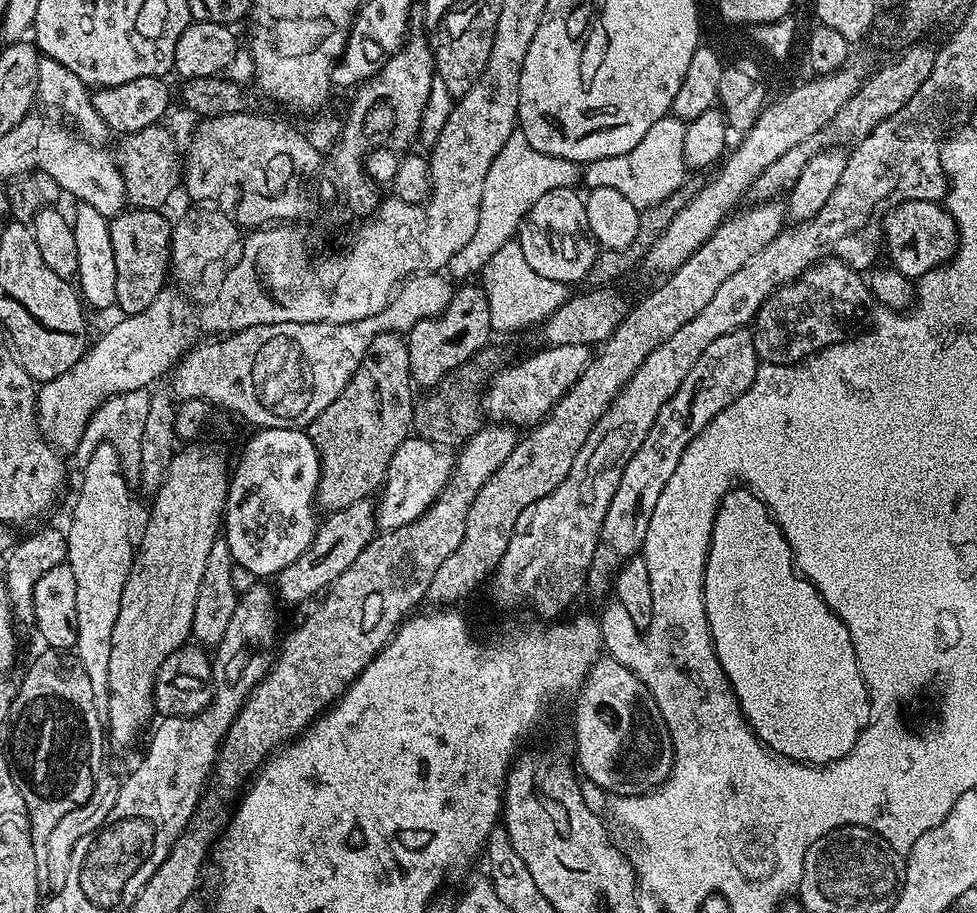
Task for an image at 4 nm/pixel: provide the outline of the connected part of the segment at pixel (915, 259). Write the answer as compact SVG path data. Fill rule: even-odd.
M907 200L896 208L890 209L884 217L882 225L882 244L888 247L888 256L891 267L909 278L919 278L926 275L932 268L940 264L946 264L956 252L958 237L956 234L956 223L948 213L943 203L934 200Z

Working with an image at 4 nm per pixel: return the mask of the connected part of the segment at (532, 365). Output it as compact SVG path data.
M554 345L542 348L541 352L526 357L521 364L509 363L492 377L482 400L486 405L487 415L493 421L507 422L513 426L539 424L582 374L590 359L590 348L586 345Z

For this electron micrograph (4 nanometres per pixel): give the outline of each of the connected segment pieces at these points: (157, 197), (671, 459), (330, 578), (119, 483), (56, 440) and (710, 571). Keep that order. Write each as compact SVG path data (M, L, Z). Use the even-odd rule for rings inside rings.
M163 123L151 124L137 132L129 132L115 153L116 167L124 179L124 199L134 208L163 209L175 188L182 184L182 152L176 149L172 132Z
M747 327L736 328L730 334L722 334L722 338L714 338L714 342L702 350L702 358L690 366L690 374L682 378L682 386L678 386L666 406L658 410L658 418L654 418L650 434L642 438L642 446L638 446L622 470L622 482L618 482L618 490L614 490L614 498L610 498L610 510L606 510L600 541L588 567L586 588L589 593L592 591L596 596L604 596L608 592L609 595L621 564L643 549L650 514L654 514L654 506L658 506L658 498L662 498L662 490L666 482L670 482L670 474L674 474L686 446L690 446L693 438L719 412L726 410L734 398L748 389L750 382L754 382L757 367L758 357Z
M371 499L359 500L345 508L337 508L327 513L329 516L319 521L310 546L290 566L286 566L275 577L274 592L288 604L300 604L311 596L319 597L345 570L366 550L372 537L377 535L376 514Z
M100 442L95 445L96 448L92 452L92 457L84 464L84 481L80 484L80 497L76 500L76 505L72 508L72 521L66 527L66 535L68 537L68 558L67 564L74 574L74 582L76 583L76 609L78 610L78 638L74 654L82 662L82 670L86 670L86 675L90 677L90 690L94 690L94 706L101 714L107 713L108 710L108 682L110 680L110 638L114 634L114 622L118 622L118 606L122 602L122 589L126 587L126 578L132 569L132 557L134 555L134 536L128 533L128 523L132 520L132 496L128 493L128 484L124 481L125 469L122 467L116 448L113 444Z
M172 286L159 292L146 310L120 319L124 320L102 333L100 340L91 341L83 358L66 370L66 374L39 385L36 419L41 432L61 453L69 454L82 444L86 426L102 401L123 392L147 389L147 384L154 383L181 359L193 343L192 335L196 332L195 318L184 312L184 300Z
M736 486L733 492L732 489L725 491L724 497L720 500L720 509L716 511L716 517L712 523L708 557L704 566L704 609L708 618L710 639L716 651L716 662L722 666L725 681L736 696L740 713L752 729L752 733L759 738L760 743L769 752L805 766L823 766L832 764L835 760L843 760L870 719L868 685L861 678L860 668L856 665L856 652L852 649L850 630L812 583L798 574L798 569L792 559L792 547L788 545L787 538L782 534L776 521L772 519L772 513L754 493L749 492L743 486Z

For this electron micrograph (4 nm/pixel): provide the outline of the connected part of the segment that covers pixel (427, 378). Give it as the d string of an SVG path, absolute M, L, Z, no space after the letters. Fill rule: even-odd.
M464 282L453 291L444 312L417 324L406 333L406 343L410 354L409 377L417 389L435 389L450 373L469 360L483 348L489 347L494 333L490 322L490 308L486 302L483 287L476 282Z

